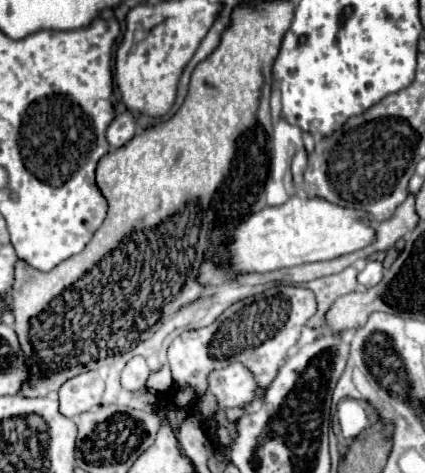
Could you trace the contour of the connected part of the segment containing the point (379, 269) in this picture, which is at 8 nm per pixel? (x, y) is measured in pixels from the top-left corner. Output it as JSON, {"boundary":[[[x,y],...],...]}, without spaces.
{"boundary":[[[369,261],[363,271],[359,271],[357,281],[359,283],[379,283],[383,277],[383,265],[379,261]]]}

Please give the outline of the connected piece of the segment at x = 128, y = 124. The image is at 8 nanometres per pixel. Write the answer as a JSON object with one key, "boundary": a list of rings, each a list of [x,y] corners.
{"boundary":[[[125,111],[125,113],[117,115],[113,119],[113,123],[109,125],[109,129],[107,129],[107,141],[109,141],[111,149],[117,149],[117,147],[125,145],[135,133],[137,133],[135,115],[131,111]]]}

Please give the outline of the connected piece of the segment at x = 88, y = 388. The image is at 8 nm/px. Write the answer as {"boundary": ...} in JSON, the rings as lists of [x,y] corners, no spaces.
{"boundary":[[[97,371],[81,373],[65,381],[59,389],[59,413],[73,419],[91,411],[103,397],[105,383]]]}

